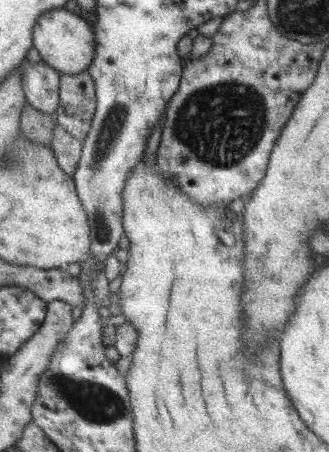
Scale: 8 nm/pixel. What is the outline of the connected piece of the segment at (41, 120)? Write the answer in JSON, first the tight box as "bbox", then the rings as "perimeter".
{"bbox":[20,101,55,148],"perimeter":[[[26,101],[21,117],[20,117],[20,131],[33,143],[40,143],[41,145],[48,145],[52,148],[52,141],[54,136],[55,119],[47,113],[41,113],[37,108],[33,107]]]}

